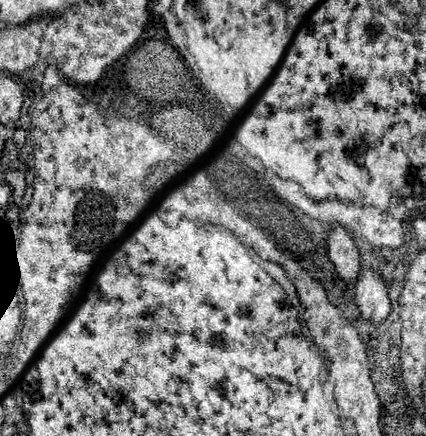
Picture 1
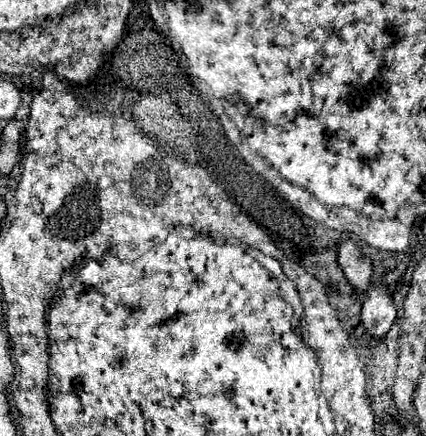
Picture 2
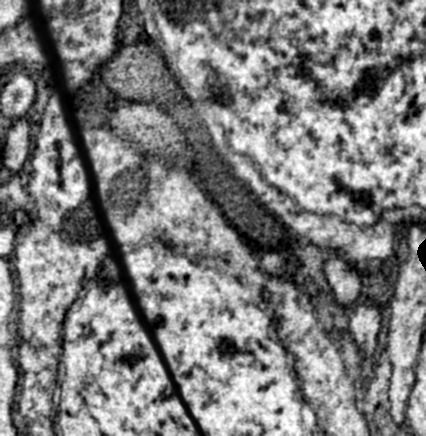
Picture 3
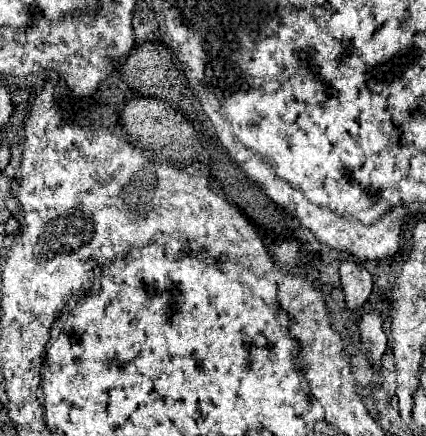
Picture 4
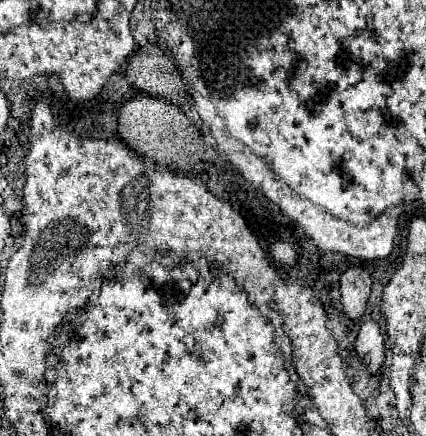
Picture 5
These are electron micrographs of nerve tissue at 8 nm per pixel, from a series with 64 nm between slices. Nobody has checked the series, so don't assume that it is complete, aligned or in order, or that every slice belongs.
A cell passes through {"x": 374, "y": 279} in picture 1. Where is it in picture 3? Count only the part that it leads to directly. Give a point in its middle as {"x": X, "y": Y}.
{"x": 365, "y": 326}

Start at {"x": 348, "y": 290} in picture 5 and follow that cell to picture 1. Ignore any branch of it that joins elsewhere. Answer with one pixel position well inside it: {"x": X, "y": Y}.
{"x": 343, "y": 253}

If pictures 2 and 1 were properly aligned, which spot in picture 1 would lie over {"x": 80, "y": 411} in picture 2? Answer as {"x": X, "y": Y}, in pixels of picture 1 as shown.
{"x": 60, "y": 413}

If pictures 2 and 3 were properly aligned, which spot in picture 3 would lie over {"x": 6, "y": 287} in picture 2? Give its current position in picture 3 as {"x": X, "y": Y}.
{"x": 26, "y": 285}

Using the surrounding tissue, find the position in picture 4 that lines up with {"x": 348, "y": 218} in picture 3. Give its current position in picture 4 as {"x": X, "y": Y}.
{"x": 359, "y": 214}

